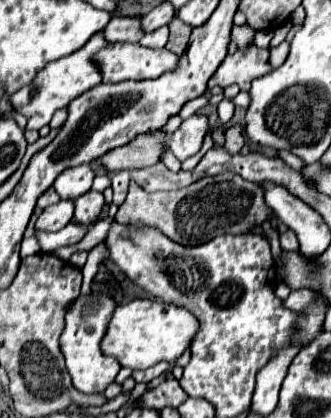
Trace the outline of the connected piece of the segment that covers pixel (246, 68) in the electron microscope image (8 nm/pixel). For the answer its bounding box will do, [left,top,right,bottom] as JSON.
[208,45,272,91]

